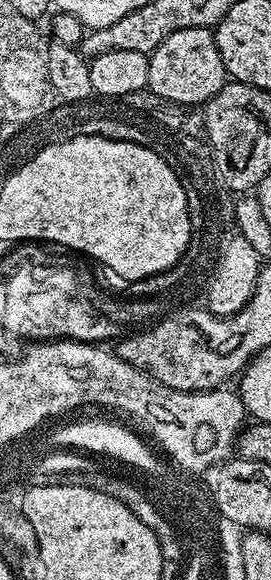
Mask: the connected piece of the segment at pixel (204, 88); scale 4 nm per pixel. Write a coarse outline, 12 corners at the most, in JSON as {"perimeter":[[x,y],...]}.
{"perimeter":[[211,28],[174,31],[148,89],[200,107],[226,83]]}

